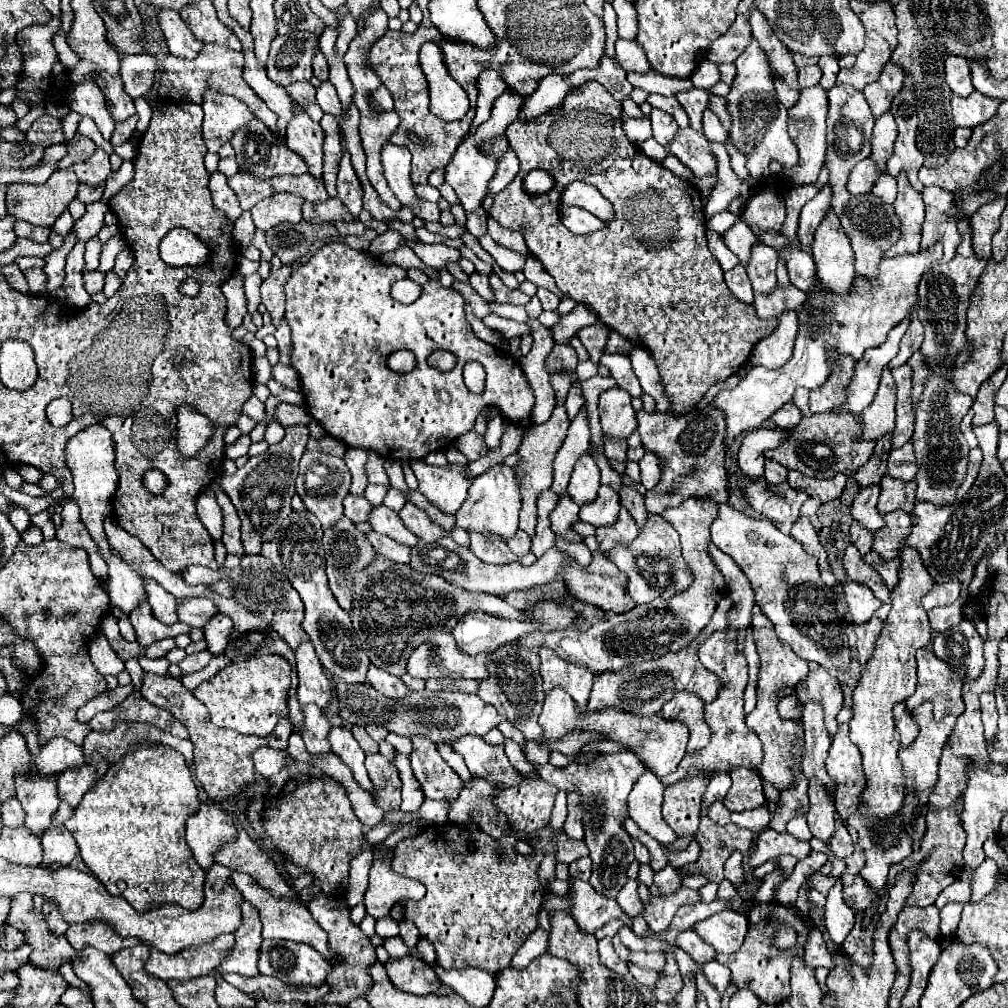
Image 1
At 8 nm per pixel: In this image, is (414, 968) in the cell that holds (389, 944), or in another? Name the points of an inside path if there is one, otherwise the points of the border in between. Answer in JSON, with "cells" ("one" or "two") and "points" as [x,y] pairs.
{"cells":"two","points":[[391,958],[401,959],[407,956],[413,956],[415,954]]}

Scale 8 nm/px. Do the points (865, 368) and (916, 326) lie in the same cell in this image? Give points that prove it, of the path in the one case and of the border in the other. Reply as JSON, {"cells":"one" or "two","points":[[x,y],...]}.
{"cells":"two","points":[[889,366],[890,361],[898,354],[900,341],[911,323],[911,315]]}

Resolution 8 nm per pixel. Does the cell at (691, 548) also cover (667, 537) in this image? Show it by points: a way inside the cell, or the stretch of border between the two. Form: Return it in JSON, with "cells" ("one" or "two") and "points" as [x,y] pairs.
{"cells":"two","points":[[637,604],[651,603],[658,597],[669,599],[678,593],[688,590],[688,587],[693,583],[693,573],[682,555],[678,532],[660,514]]}

